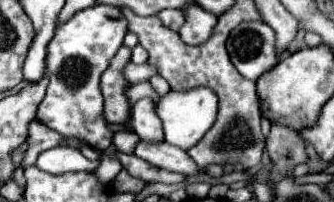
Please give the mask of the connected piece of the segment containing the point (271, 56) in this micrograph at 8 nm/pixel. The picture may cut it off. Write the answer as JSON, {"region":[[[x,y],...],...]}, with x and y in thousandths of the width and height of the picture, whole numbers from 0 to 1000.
{"region":[[[778,104],[719,114],[689,163],[677,243],[713,361],[754,401],[766,401],[784,361],[838,302],[826,243],[826,163]]]}

